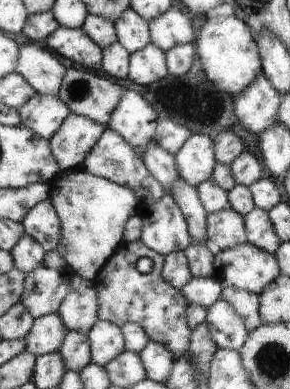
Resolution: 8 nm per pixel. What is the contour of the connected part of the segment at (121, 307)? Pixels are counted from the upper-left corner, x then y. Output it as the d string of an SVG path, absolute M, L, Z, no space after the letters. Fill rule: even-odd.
M141 240L131 243L125 242L109 263L101 270L95 280L100 288L101 320L120 324L123 328L126 323L140 323L145 328L151 341L165 344L172 351L176 361L188 353L191 330L187 323L186 312L189 304L180 289L171 287L163 279L162 267L165 256L156 254ZM141 257L149 257L153 261L153 270L143 274L137 270L137 261Z

